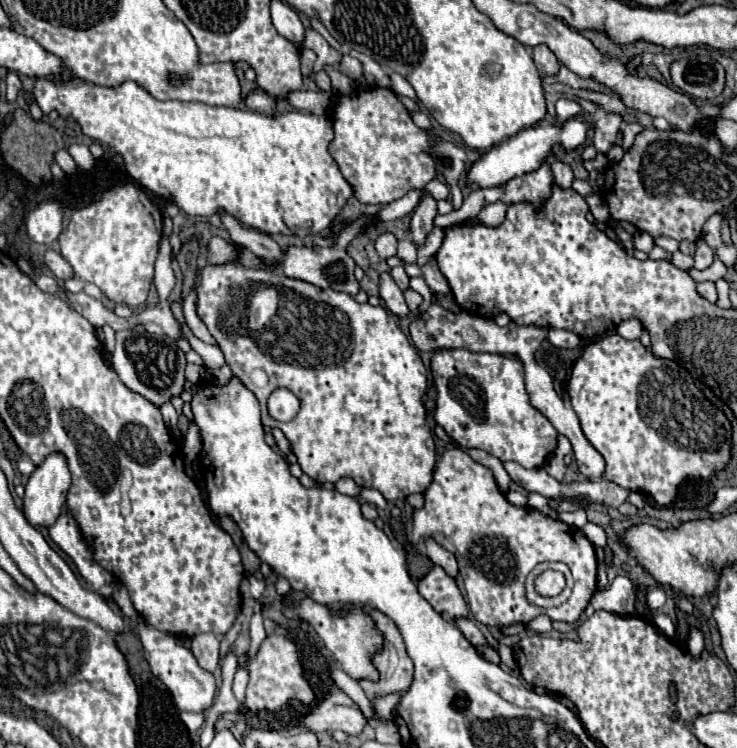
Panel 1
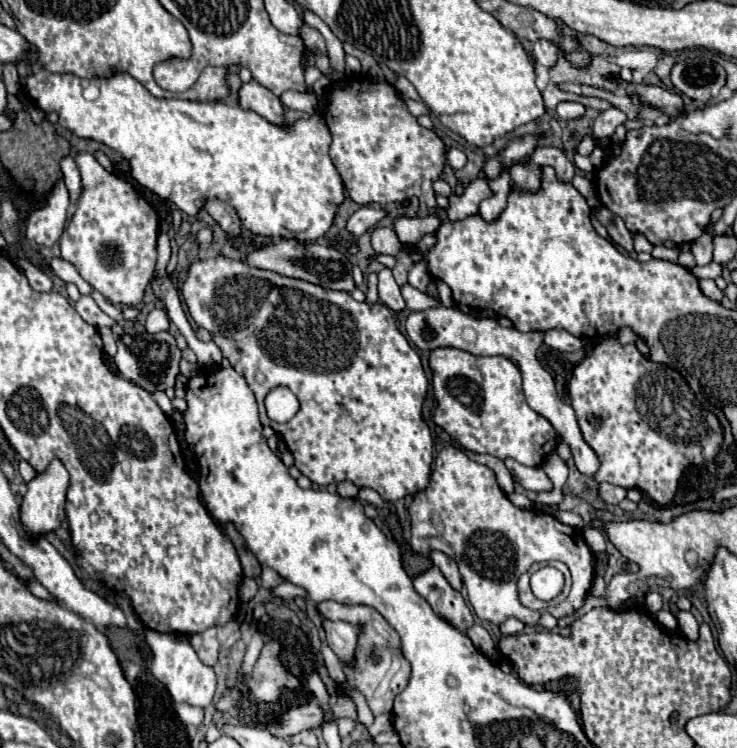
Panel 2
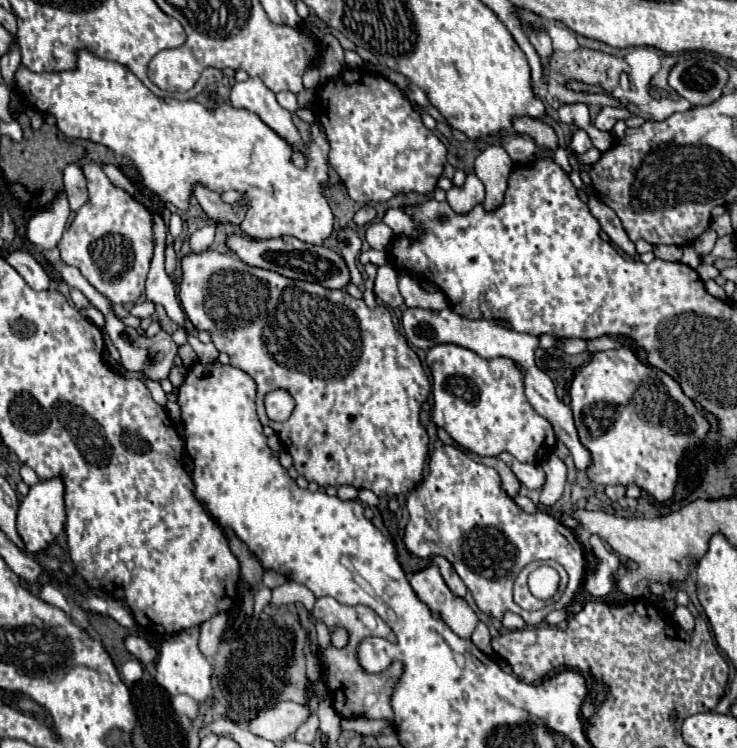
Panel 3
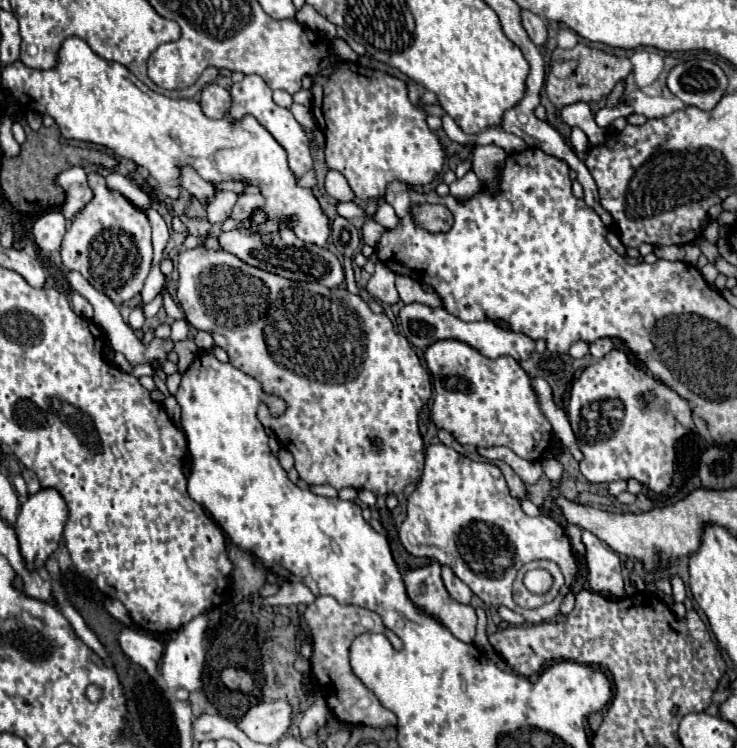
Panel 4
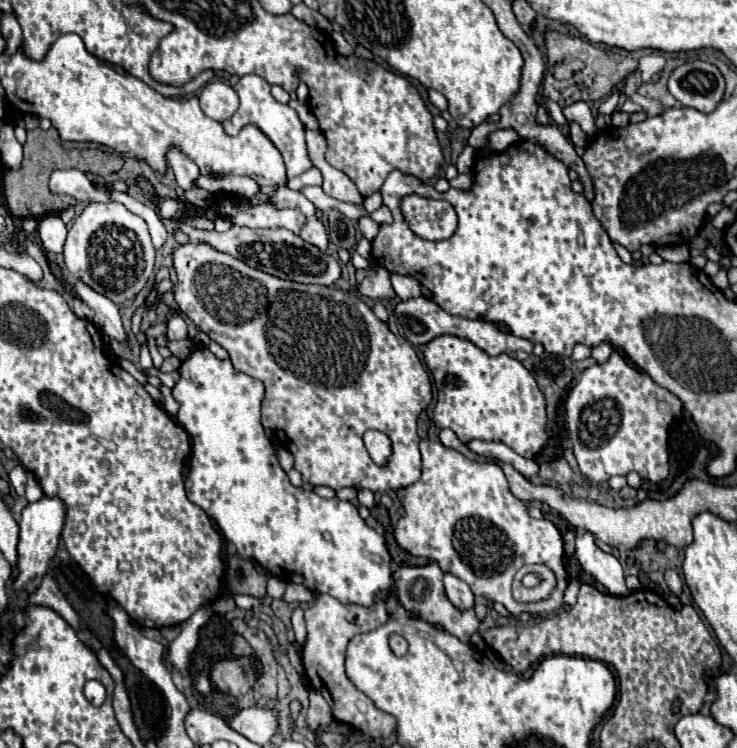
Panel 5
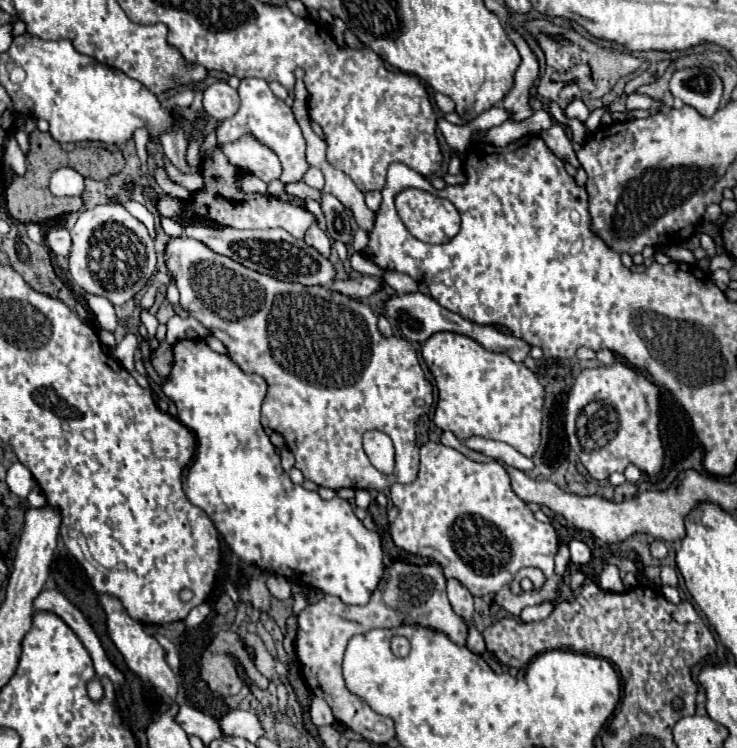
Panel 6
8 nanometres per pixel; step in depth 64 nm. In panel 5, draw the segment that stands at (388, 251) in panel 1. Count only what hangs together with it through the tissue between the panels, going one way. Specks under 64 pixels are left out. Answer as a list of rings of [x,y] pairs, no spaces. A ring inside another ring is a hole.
[[[362,216],[358,220],[358,226],[360,226],[360,232],[364,234],[364,238],[368,238],[372,242],[374,236],[376,236],[376,232],[378,232],[378,224],[370,216]]]

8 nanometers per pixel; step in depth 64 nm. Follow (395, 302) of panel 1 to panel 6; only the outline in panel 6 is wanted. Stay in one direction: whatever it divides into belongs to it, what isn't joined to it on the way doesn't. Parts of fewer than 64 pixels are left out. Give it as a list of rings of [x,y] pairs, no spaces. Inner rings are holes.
[[[360,276],[360,278],[346,278],[346,280],[334,280],[330,290],[332,292],[340,292],[344,296],[350,296],[354,300],[366,298],[372,292],[376,292],[380,288],[382,282],[370,278],[370,276]]]

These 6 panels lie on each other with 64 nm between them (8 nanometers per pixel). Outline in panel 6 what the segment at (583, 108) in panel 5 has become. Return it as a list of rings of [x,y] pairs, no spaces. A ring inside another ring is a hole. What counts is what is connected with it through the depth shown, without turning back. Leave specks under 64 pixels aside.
[[[574,98],[574,100],[566,106],[564,114],[566,114],[566,118],[576,118],[576,120],[580,120],[580,122],[586,122],[590,110],[586,108],[586,104],[584,104],[580,98]]]

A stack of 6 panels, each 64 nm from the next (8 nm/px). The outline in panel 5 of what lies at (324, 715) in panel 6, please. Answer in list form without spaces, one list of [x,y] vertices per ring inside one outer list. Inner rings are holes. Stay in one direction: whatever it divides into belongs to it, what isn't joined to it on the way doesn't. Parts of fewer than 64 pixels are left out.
[[[310,692],[310,708],[308,708],[308,726],[312,730],[318,730],[320,726],[328,726],[332,722],[332,712],[328,702],[318,694],[318,692]]]

